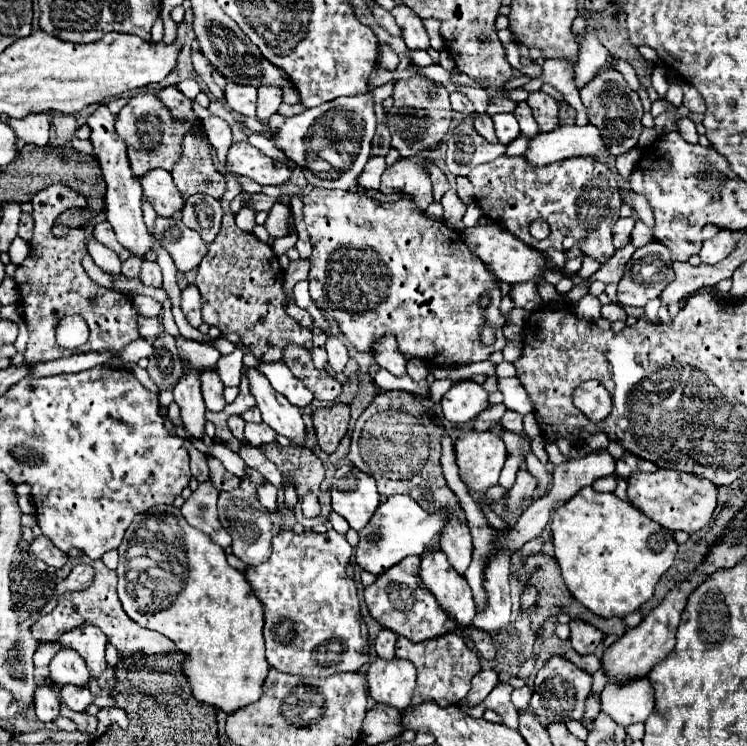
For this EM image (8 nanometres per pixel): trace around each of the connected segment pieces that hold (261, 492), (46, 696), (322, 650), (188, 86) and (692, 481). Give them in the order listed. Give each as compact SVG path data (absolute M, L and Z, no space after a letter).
M263 482L257 488L257 496L261 498L261 506L270 512L277 512L277 488L271 482Z
M47 678L43 686L37 686L35 694L33 694L33 710L35 710L35 716L49 724L53 722L57 716L59 716L59 694L55 692L53 688L53 682Z
M333 528L325 534L315 532L289 532L281 530L273 538L273 552L269 560L259 566L245 566L233 554L227 556L229 564L245 574L253 594L263 604L265 614L265 646L267 646L267 662L271 668L299 674L299 676L331 676L339 672L357 672L363 664L369 662L369 636L367 624L359 612L359 598L355 582L347 576L345 566L349 564L353 548Z
M187 78L187 80L179 82L179 84L177 84L177 90L181 90L181 92L183 92L187 98L191 98L191 100L195 100L195 96L201 92L201 88L199 88L199 84L197 84L195 78Z
M657 470L655 474L635 472L629 478L627 496L635 508L671 532L683 530L693 534L701 530L711 520L711 514L717 506L717 486L713 482L677 470Z

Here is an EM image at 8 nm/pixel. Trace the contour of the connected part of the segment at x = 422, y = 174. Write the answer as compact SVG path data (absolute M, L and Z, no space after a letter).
M405 158L383 172L379 190L383 194L393 194L393 192L409 194L419 210L425 210L433 202L427 168Z

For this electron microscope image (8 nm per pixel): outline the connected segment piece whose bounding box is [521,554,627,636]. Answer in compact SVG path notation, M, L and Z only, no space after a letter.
M545 554L525 558L523 574L529 576L529 584L535 586L537 592L539 592L539 596L537 596L537 598L539 598L539 604L537 604L535 608L531 608L531 610L521 610L521 616L529 616L529 618L531 618L531 628L533 628L533 630L539 630L551 616L557 616L557 614L561 614L561 612L565 612L565 614L569 614L573 620L583 620L583 622L587 622L587 624L593 624L593 626L599 628L603 634L617 634L617 636L623 636L623 634L625 634L627 626L625 626L623 618L607 618L607 620L605 620L605 618L593 614L591 610L587 610L581 602L577 602L577 600L571 596L571 592L567 590L567 586L565 586L565 582L563 582L561 570L559 570L559 566L557 566L557 562L555 562L553 558L545 556Z

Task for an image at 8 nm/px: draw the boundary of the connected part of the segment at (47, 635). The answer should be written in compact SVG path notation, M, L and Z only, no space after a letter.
M93 560L91 566L97 572L93 584L87 590L63 594L59 598L55 610L51 614L43 616L39 622L33 624L33 628L31 628L33 638L37 642L57 642L67 630L73 630L75 626L81 626L83 622L91 622L91 624L99 626L105 632L107 640L119 650L121 656L131 656L131 654L167 654L167 652L175 650L175 644L169 638L161 636L159 632L141 628L137 622L133 622L123 612L121 602L117 598L117 590L115 590L117 588L117 574L115 574L115 570L109 570L101 560Z

